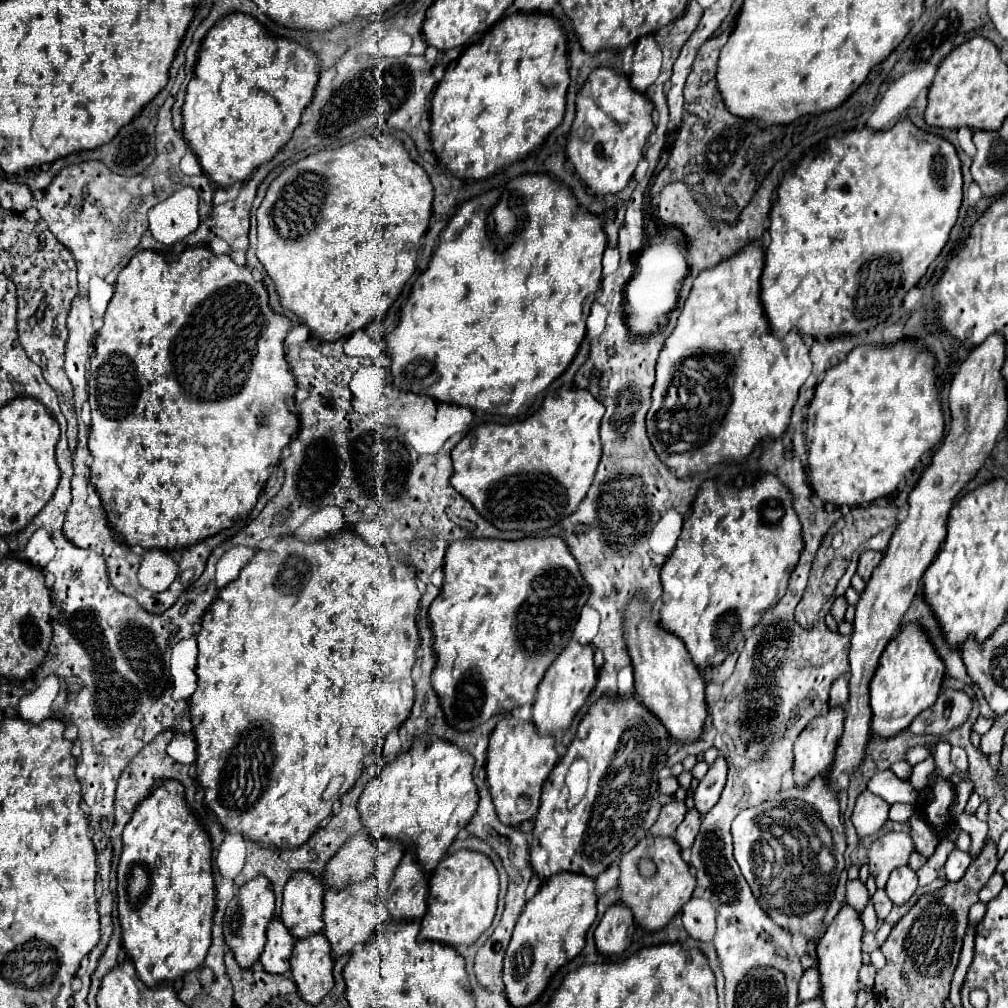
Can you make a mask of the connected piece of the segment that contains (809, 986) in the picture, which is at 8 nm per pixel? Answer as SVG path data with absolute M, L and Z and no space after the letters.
M814 965L814 967L804 971L804 975L800 979L798 997L800 997L800 1001L810 1001L810 999L816 999L818 995L820 995L820 973L818 973L818 969Z

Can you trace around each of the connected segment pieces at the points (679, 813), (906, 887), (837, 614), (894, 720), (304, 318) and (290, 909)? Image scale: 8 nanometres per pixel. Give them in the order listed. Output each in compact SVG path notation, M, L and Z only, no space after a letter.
M672 801L662 807L656 823L650 827L650 835L654 837L674 837L678 825L686 815L684 801Z
M904 865L904 867L896 869L896 873L890 873L886 893L894 905L904 905L912 899L916 887L918 887L916 873Z
M838 597L838 599L834 601L834 605L832 605L830 613L832 613L832 617L834 617L838 623L840 623L840 621L844 621L846 607L848 607L848 603L846 603L846 597Z
M908 625L900 631L884 649L878 669L870 683L870 707L872 707L872 733L882 739L890 739L908 729L916 715L934 705L944 679L944 663L928 641L928 635L918 625Z
M388 135L388 137L362 137L362 139L356 139L348 145L332 149L332 151L326 149L326 151L314 153L314 155L286 167L270 183L266 197L256 213L256 219L258 219L258 251L256 251L256 255L258 255L258 261L264 265L268 277L274 281L280 305L284 309L290 309L310 329L310 333L314 337L318 337L320 341L346 339L352 335L352 331L364 329L374 319L382 317L390 309L390 305L398 299L402 287L416 271L416 247L420 245L420 241L428 229L428 221L432 215L432 199L434 199L434 187L432 187L426 171L410 159L402 141L398 141L392 135Z
M300 873L300 877L292 877L284 887L284 905L282 905L282 919L286 929L296 939L304 939L322 931L322 897L324 885L318 877L308 877L308 873Z

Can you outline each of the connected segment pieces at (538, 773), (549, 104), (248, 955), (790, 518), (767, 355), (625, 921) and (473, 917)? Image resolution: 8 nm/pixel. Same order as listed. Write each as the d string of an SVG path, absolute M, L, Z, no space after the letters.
M502 719L496 725L486 753L486 777L496 815L504 825L520 827L524 821L536 817L542 785L558 759L560 757L554 749L554 737L536 735L536 727L530 721Z
M516 13L504 17L478 43L446 69L430 101L430 141L438 161L460 179L484 181L538 147L564 119L568 89L566 41L562 25L548 13Z
M254 877L252 881L242 885L240 891L234 895L234 899L228 903L222 927L224 941L230 945L230 951L242 969L250 969L260 959L262 949L266 945L266 927L272 921L272 915L274 915L274 893L266 877Z
M762 475L752 487L742 489L714 479L704 481L694 501L692 515L684 521L682 535L660 573L664 585L660 627L684 641L692 661L700 669L718 667L730 653L742 647L746 631L762 619L766 609L782 599L800 549L800 523L792 509L792 497L788 497L788 489L784 489L778 477Z
M750 243L744 247L744 253L736 253L732 261L724 261L724 265L700 273L678 317L674 333L660 351L646 429L660 461L682 479L708 471L724 461L742 463L758 443L780 437L790 423L798 389L812 371L808 347L798 333L788 333L784 339L776 339L770 333L760 303L762 267L764 247L762 243Z
M612 905L594 931L596 951L602 955L622 955L632 945L634 919L626 905Z
M460 849L446 859L440 861L436 873L430 877L428 883L428 911L420 921L420 941L440 941L444 945L450 945L454 949L458 947L470 947L476 943L476 939L492 925L494 913L496 913L496 901L498 901L498 871L494 869L492 861L476 851Z

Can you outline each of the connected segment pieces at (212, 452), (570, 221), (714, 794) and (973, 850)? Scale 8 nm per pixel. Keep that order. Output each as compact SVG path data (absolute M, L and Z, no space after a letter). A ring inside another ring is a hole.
M198 245L198 247L188 247L184 249L182 253L178 253L176 257L168 257L164 253L156 253L152 249L146 249L146 251L138 251L130 263L120 271L118 275L118 281L116 281L116 287L114 287L114 297L108 305L108 311L104 315L104 325L102 329L98 331L98 337L96 337L96 359L90 359L90 373L88 373L88 401L90 401L90 407L92 407L92 425L90 425L90 435L88 435L88 449L94 457L94 463L90 467L90 483L96 487L100 499L102 499L102 505L104 505L104 513L106 513L106 519L108 519L108 525L124 537L124 541L134 547L144 547L144 549L182 549L182 547L192 547L196 543L200 543L202 539L210 537L210 535L216 535L218 531L222 529L228 529L234 525L234 521L238 519L244 519L252 513L256 501L258 501L258 495L262 493L264 485L266 485L266 479L272 475L274 467L278 465L280 461L280 453L282 449L296 437L298 433L298 413L296 413L296 403L294 403L294 387L296 387L296 379L294 375L290 373L290 367L286 363L286 357L284 357L284 337L288 335L290 331L290 321L284 317L284 315L278 315L274 313L270 307L268 307L268 293L266 293L266 287L262 281L256 281L252 271L248 267L238 267L230 255L214 255L208 247L204 245Z
M522 175L516 177L514 181L510 181L500 193L498 197L494 195L494 191L474 197L470 201L466 201L464 205L458 207L456 215L450 219L450 223L446 225L446 229L440 233L440 241L438 247L430 259L428 269L416 279L412 293L406 301L406 305L400 311L400 323L396 325L396 329L386 336L386 347L390 351L390 377L392 383L396 385L398 391L404 393L414 393L414 395L428 395L434 401L442 401L442 403L454 403L460 407L470 407L470 409L482 409L486 413L492 415L506 415L508 418L514 418L524 415L530 407L530 403L534 401L534 397L544 391L558 375L564 373L564 369L572 363L584 335L586 335L586 319L590 315L590 307L594 303L596 291L598 291L598 281L602 275L602 253L606 249L606 235L602 231L600 219L582 211L572 195L572 191L568 187L564 187L562 183L550 179L548 175ZM494 205L506 205L512 215L508 213L508 217L512 219L512 227L506 229L506 235L498 235L498 227L496 227L496 215L492 215Z
M718 757L718 761L710 767L710 771L706 773L706 777L700 781L696 793L694 793L694 807L700 815L708 813L720 799L720 793L724 789L724 781L726 781L726 761L724 757Z
M962 813L962 815L958 817L958 827L970 833L972 845L970 845L970 851L968 851L968 853L970 853L972 857L976 857L976 855L980 853L982 845L984 845L984 837L986 837L986 833L988 833L988 825L986 825L984 821L980 821L978 817L970 815L970 813Z

